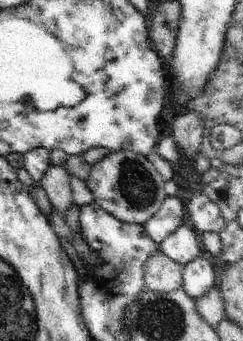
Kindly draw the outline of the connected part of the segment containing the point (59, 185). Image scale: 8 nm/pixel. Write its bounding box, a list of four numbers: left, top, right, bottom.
[40,165,73,218]

